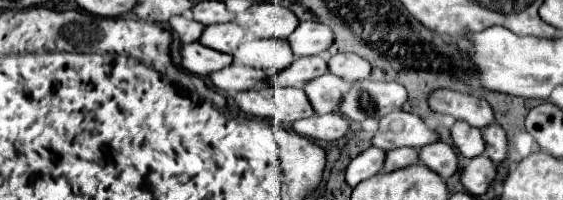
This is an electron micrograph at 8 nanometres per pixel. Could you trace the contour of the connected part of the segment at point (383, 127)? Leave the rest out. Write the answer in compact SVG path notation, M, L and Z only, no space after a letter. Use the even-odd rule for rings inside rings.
M393 111L379 121L379 129L373 135L371 143L383 151L395 147L423 147L435 143L439 135L431 131L421 117L407 111Z

